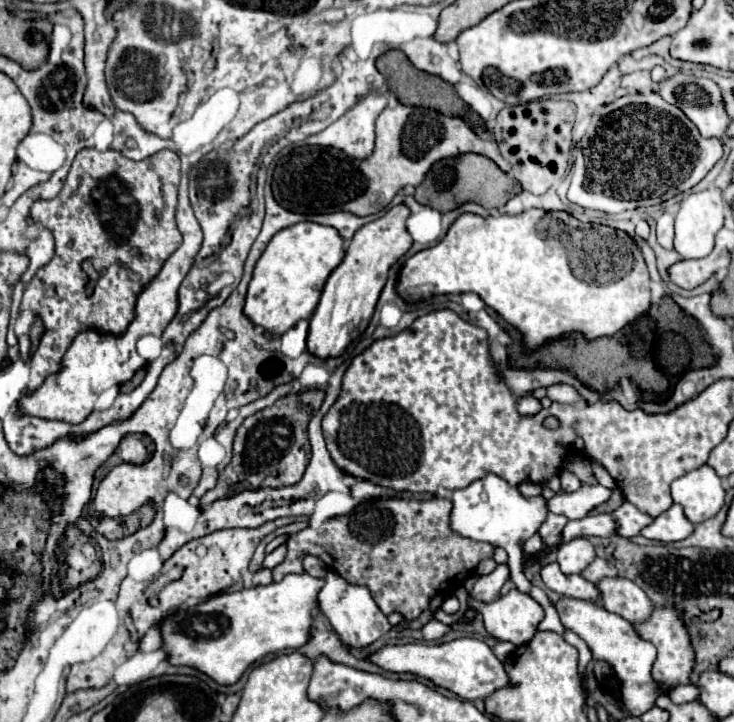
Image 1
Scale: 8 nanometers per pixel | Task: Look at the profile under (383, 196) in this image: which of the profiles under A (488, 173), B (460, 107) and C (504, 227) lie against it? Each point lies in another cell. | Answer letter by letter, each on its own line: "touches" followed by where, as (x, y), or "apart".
A: touches (430, 168)
B: touches (442, 113)
C: apart

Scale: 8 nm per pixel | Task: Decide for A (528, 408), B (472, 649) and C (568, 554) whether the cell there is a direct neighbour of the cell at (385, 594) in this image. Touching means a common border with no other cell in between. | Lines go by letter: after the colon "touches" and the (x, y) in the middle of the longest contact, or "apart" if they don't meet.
A: apart
B: apart
C: apart

